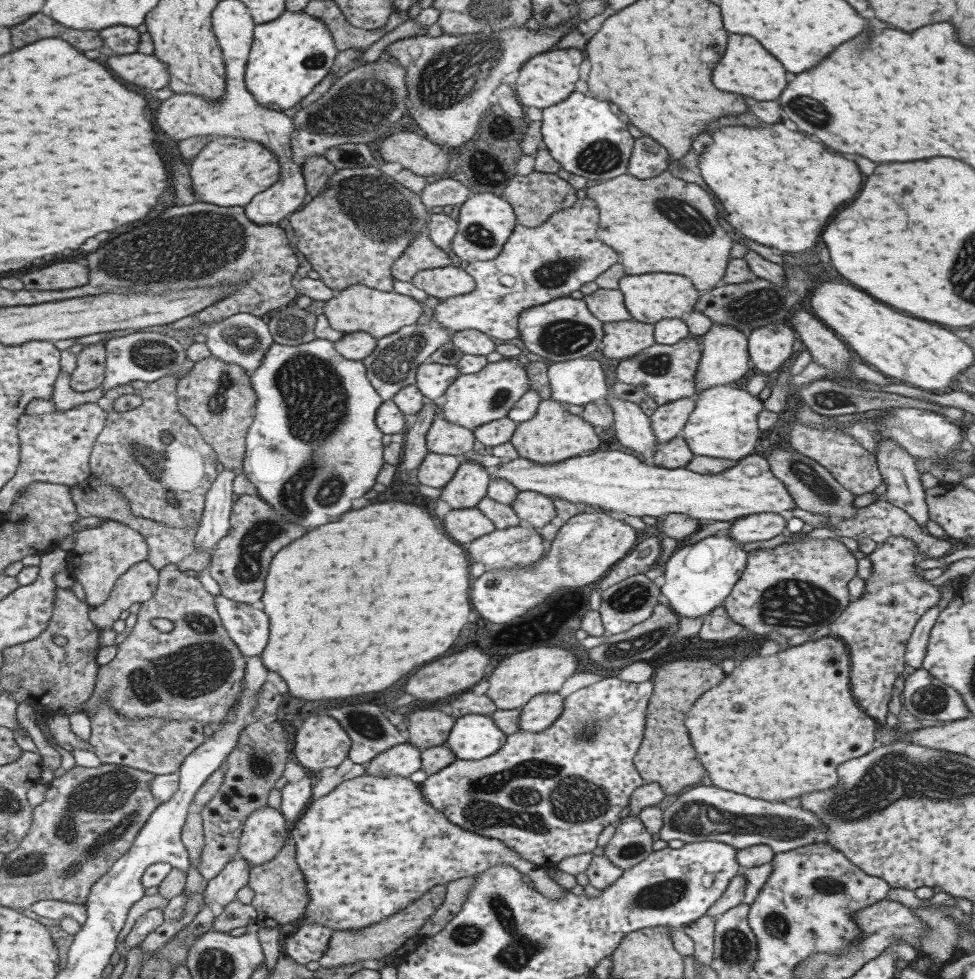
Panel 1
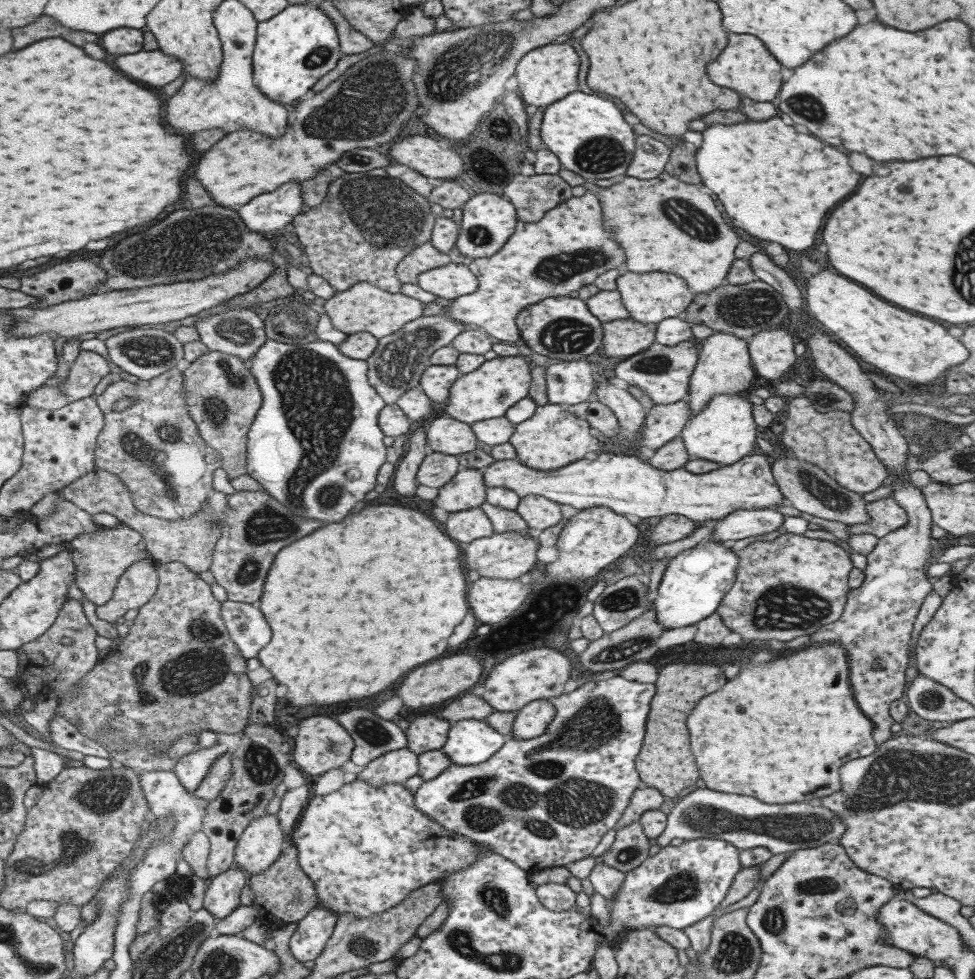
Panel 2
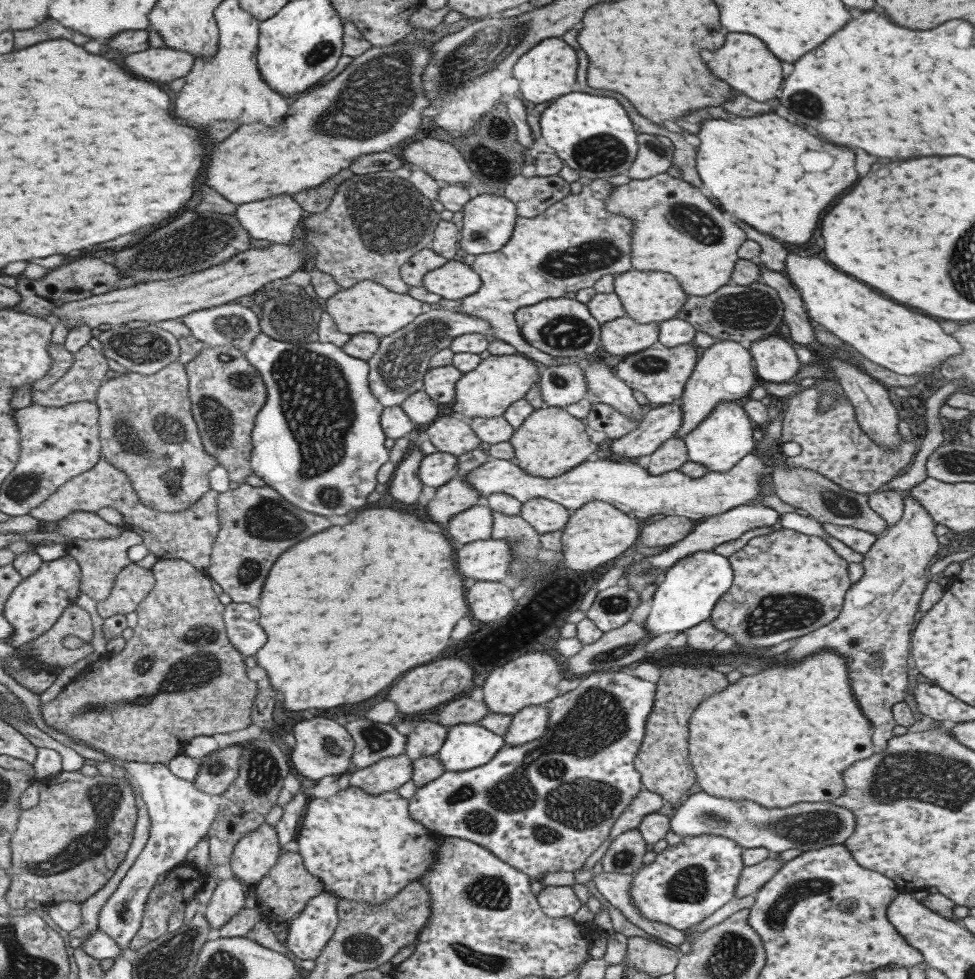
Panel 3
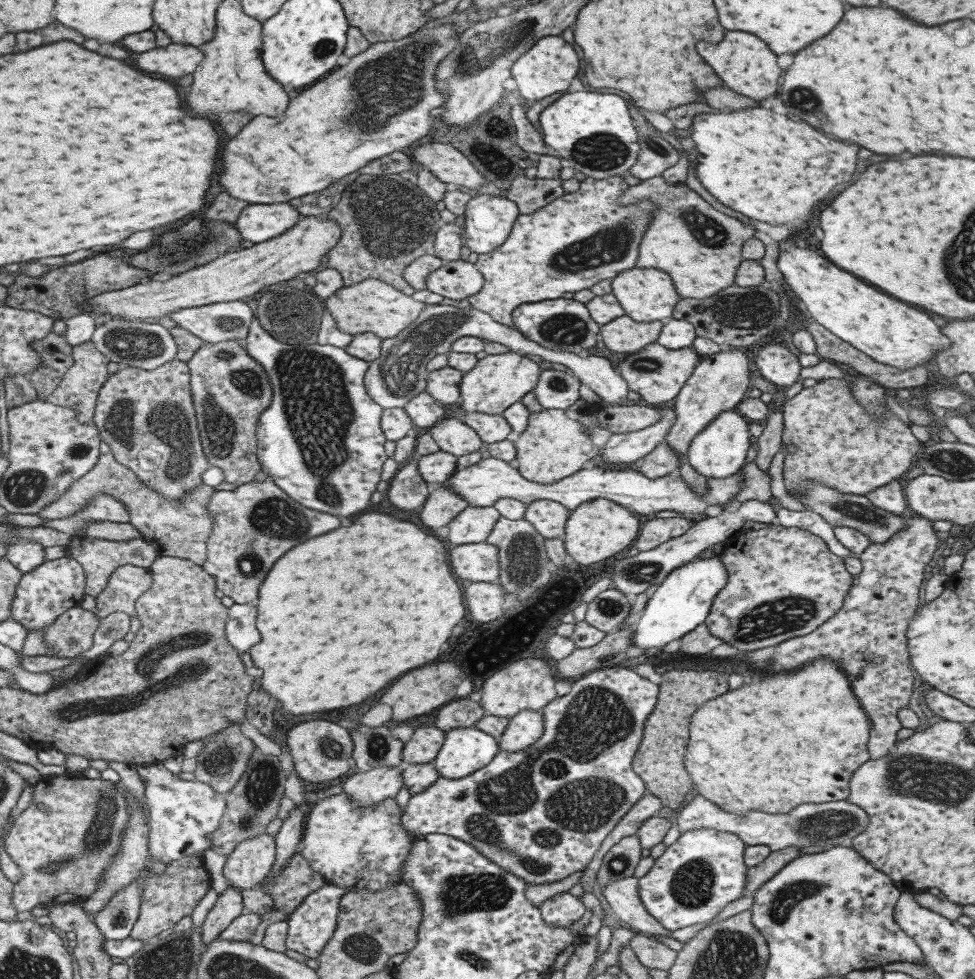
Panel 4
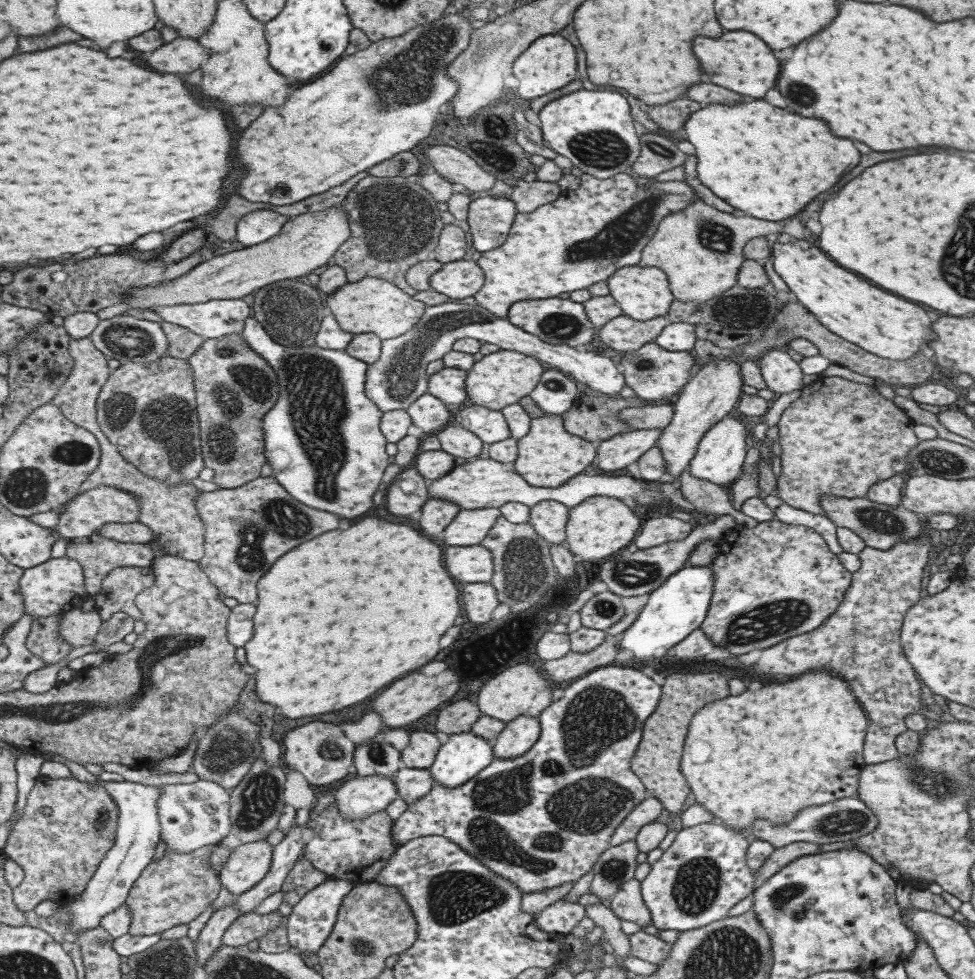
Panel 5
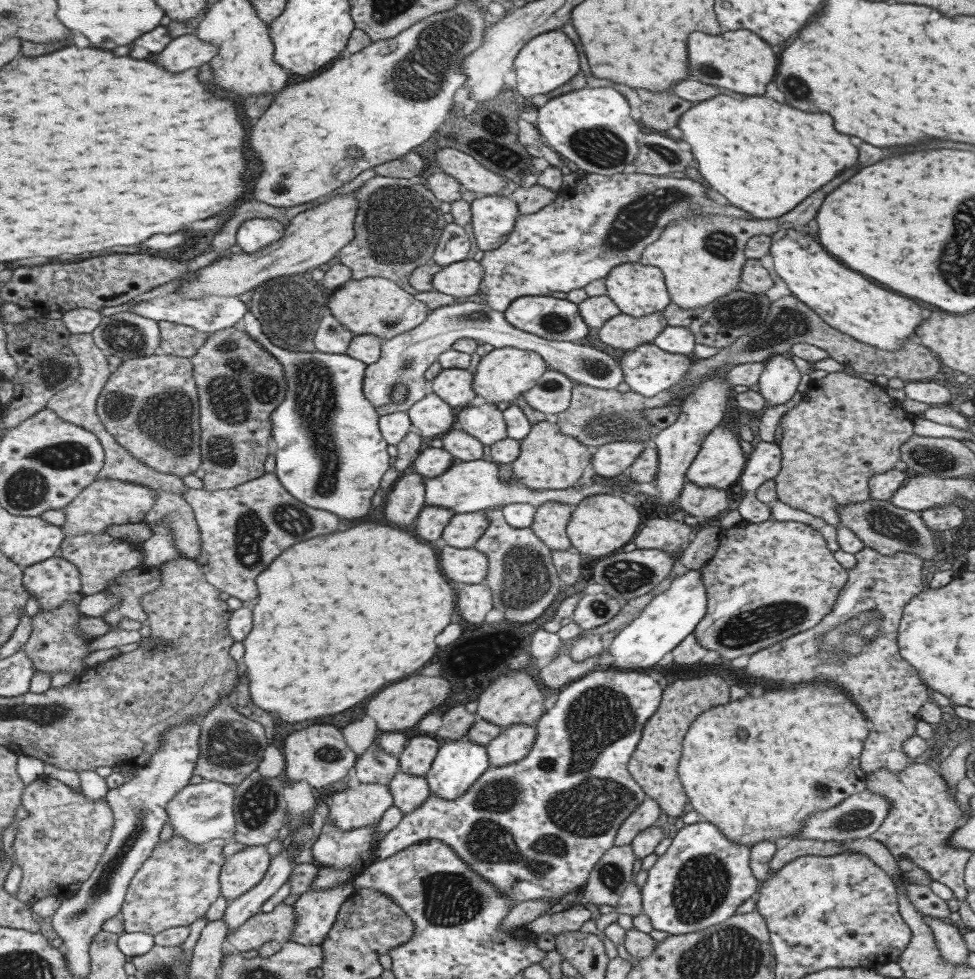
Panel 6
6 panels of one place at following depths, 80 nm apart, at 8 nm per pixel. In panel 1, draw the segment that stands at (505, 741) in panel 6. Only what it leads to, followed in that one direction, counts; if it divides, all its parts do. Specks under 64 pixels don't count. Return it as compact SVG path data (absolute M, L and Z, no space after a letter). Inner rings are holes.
M543 693L531 697L523 706L518 718L518 730L539 734L561 714L564 697L558 693Z

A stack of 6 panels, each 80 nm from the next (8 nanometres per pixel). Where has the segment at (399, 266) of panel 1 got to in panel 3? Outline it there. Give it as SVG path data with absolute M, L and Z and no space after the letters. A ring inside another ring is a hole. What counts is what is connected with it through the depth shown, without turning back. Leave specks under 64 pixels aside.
M421 249L419 252L412 254L399 269L399 274L403 283L409 287L421 287L422 276L434 268L443 266L446 263L443 257L435 254L433 250Z

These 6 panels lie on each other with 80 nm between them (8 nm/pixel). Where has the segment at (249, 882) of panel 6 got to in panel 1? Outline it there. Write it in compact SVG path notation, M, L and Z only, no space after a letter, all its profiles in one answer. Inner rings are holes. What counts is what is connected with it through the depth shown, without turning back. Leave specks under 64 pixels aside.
M266 804L247 815L239 835L237 856L251 867L263 864L279 852L288 834L281 811Z

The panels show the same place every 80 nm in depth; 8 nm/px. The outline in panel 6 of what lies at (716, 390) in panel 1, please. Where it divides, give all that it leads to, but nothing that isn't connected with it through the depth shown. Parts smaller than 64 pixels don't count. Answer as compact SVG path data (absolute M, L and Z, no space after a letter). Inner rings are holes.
M721 423L713 428L713 430L710 430L701 441L701 446L695 458L688 466L686 481L699 487L715 487L717 490L723 490L728 486L738 483L738 478L744 469L747 455L741 451L737 438L737 430L733 426L727 425L727 423Z

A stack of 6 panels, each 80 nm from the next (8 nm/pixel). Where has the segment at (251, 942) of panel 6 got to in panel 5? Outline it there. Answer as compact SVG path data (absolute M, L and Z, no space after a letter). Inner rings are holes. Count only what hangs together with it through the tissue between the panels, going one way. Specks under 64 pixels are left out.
M277 911L265 915L251 912L235 917L235 920L225 929L221 936L221 944L227 946L236 946L239 948L251 942L258 940L269 930L273 930L280 925L281 917Z

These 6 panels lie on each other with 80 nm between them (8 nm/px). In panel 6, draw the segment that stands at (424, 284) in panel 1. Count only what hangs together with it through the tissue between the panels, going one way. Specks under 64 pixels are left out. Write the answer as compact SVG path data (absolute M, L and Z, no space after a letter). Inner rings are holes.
M473 259L452 262L432 276L431 285L436 292L455 298L478 294L483 276L482 266Z

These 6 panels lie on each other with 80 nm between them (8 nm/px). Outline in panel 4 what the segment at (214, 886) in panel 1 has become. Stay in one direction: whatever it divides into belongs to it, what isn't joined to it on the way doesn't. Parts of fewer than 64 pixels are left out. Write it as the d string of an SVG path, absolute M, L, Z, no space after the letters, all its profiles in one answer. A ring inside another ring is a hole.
M227 885L225 890L217 896L212 908L200 926L202 945L218 938L221 932L237 915L244 910L238 888Z

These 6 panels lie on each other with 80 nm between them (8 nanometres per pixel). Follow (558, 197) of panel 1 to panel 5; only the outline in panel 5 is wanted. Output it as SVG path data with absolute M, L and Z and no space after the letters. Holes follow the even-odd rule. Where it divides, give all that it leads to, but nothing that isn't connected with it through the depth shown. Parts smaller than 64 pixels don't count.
M540 178L531 182L518 179L509 198L514 202L517 213L530 213L538 206L555 200L560 194L557 183L541 182Z

